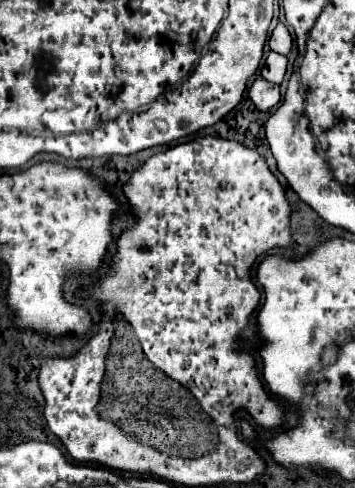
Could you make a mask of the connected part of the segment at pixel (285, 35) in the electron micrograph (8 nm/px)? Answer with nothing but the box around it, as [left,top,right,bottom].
[268,24,292,54]

